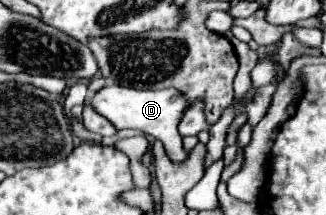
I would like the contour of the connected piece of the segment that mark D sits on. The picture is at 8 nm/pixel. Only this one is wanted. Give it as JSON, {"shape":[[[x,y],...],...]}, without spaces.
{"shape":[[[112,84],[112,86],[104,86],[102,90],[98,90],[92,98],[86,100],[86,104],[98,110],[98,114],[102,114],[118,130],[132,128],[132,130],[140,130],[160,140],[172,162],[183,162],[187,158],[189,152],[183,148],[182,136],[178,132],[178,122],[184,110],[188,108],[188,102],[176,90],[134,90],[134,88]]]}

